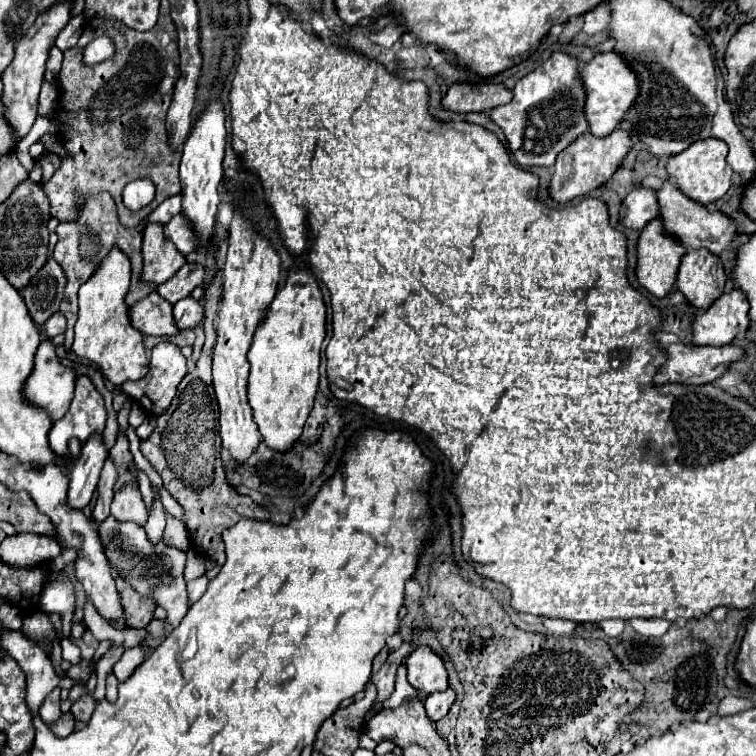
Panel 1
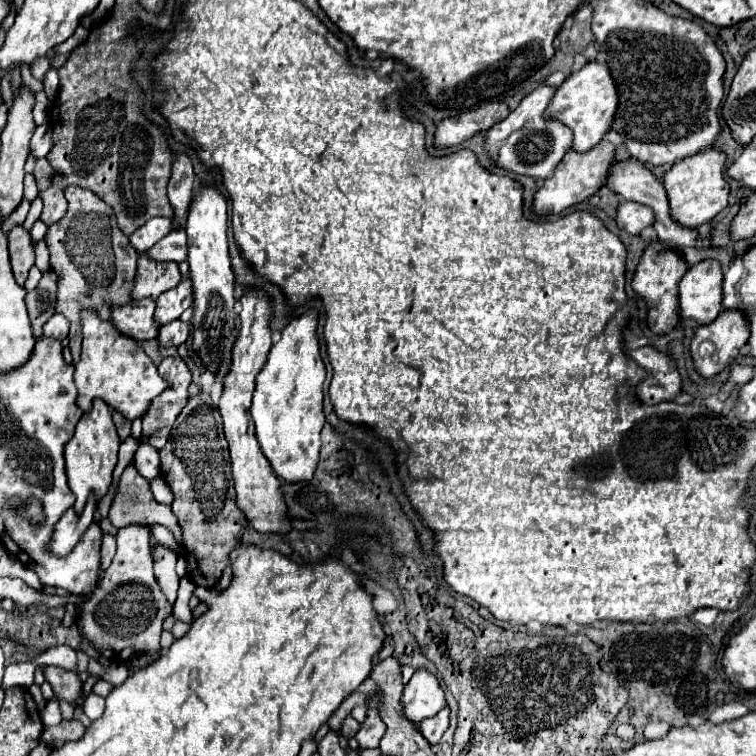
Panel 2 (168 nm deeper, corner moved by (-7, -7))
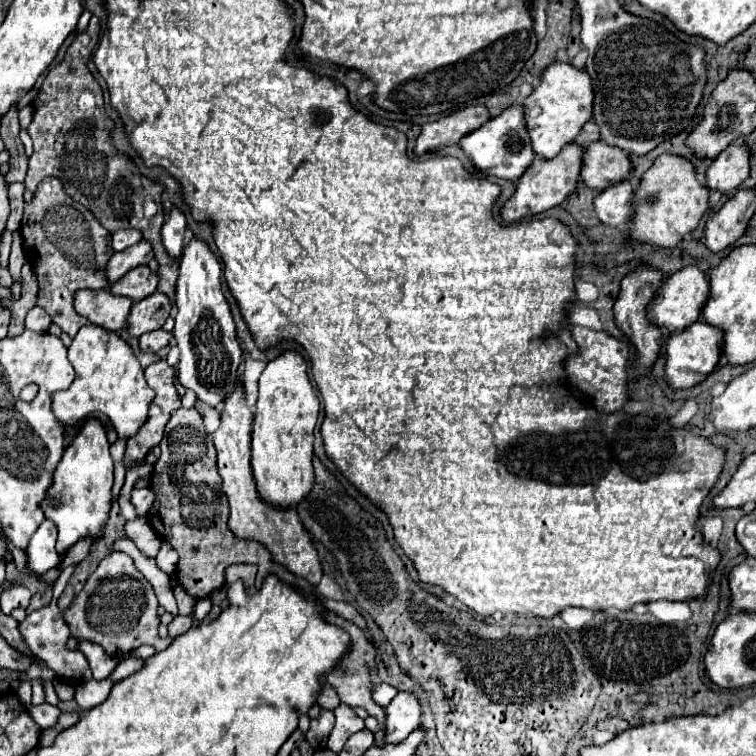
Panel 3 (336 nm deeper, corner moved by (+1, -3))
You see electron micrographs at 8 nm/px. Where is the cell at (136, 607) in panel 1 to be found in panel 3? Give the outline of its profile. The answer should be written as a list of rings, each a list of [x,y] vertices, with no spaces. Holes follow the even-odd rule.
[[[112,551],[88,577],[72,607],[64,613],[64,621],[68,623],[72,637],[94,641],[102,645],[108,655],[122,657],[124,653],[130,653],[140,645],[158,645],[160,619],[156,617],[156,609],[158,599],[154,595],[154,589],[148,579],[136,569],[134,559],[122,551]],[[142,613],[146,613],[144,619],[140,619]],[[132,627],[136,627],[138,631]]]

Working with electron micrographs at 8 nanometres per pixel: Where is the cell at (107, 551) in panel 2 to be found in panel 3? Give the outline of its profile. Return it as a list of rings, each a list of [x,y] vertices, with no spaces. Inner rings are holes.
[[[78,641],[78,651],[82,651],[86,655],[94,679],[106,679],[112,673],[112,669],[118,665],[118,659],[106,655],[106,651],[102,651],[102,647],[98,647],[98,643]]]

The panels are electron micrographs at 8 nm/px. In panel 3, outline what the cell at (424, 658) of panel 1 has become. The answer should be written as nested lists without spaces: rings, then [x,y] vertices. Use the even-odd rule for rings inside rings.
[[[398,691],[398,695],[386,707],[386,743],[398,743],[406,739],[422,717],[422,707],[412,691]]]

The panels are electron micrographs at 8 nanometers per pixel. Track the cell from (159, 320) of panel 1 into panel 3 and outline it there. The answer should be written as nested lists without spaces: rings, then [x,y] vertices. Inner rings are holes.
[[[108,289],[100,291],[78,291],[74,297],[76,311],[90,323],[100,325],[108,331],[126,331],[126,319],[130,315],[132,299],[112,295]]]

